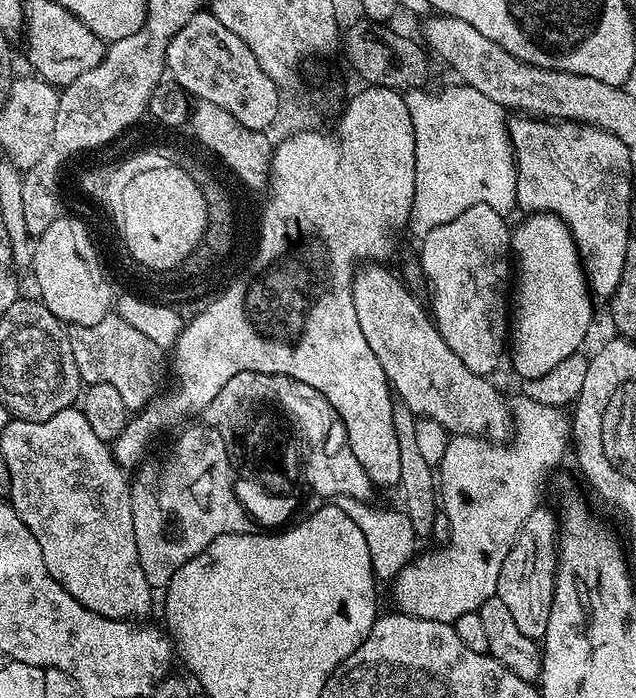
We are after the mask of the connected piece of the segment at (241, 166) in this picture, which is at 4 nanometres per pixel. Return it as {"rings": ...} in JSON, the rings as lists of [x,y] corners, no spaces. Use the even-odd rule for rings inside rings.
{"rings":[[[196,100],[191,105],[190,127],[194,140],[201,143],[215,154],[219,163],[228,167],[238,179],[252,188],[260,188],[269,183],[272,171],[273,141],[268,141],[267,131],[250,130],[234,118],[234,114],[226,114],[222,106],[214,106],[214,102]]]}

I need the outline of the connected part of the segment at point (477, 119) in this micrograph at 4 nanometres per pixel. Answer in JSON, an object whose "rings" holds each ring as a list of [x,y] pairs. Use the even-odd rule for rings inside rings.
{"rings":[[[456,82],[453,88],[444,88],[441,92],[424,92],[425,90],[408,90],[403,93],[406,102],[406,110],[410,110],[410,118],[414,126],[414,150],[416,151],[416,165],[414,166],[414,202],[412,203],[412,213],[408,215],[408,224],[416,238],[422,238],[434,230],[434,226],[446,226],[446,222],[454,222],[458,214],[465,210],[470,210],[470,206],[485,204],[490,206],[490,210],[508,214],[516,208],[516,159],[512,153],[512,143],[508,137],[508,121],[506,110],[498,102],[493,102],[486,98],[479,90],[474,90],[470,85],[463,82]]]}

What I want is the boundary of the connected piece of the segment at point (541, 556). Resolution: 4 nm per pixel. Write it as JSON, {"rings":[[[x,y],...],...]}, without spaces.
{"rings":[[[544,507],[535,508],[530,518],[522,522],[522,530],[518,530],[518,538],[514,538],[514,546],[510,546],[506,562],[502,562],[502,574],[498,574],[496,587],[496,595],[506,602],[518,630],[522,630],[526,638],[537,642],[543,641],[546,626],[550,623],[558,555],[558,516]]]}

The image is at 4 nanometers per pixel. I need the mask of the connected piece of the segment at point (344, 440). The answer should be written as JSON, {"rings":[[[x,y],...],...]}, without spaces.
{"rings":[[[282,377],[278,387],[281,391],[280,400],[286,404],[294,426],[293,435],[300,445],[300,474],[309,488],[320,496],[328,496],[324,498],[330,500],[349,496],[355,500],[371,501],[374,491],[372,480],[350,448],[349,436],[345,434],[341,416],[330,406],[330,402],[324,402],[316,392],[290,378]]]}

